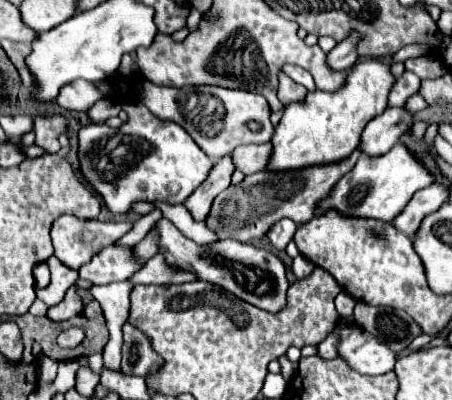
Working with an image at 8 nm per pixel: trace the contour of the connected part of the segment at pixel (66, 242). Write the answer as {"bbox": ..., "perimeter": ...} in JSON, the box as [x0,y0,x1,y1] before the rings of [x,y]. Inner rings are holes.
{"bbox":[51,215,131,269],"perimeter":[[[61,215],[51,229],[55,255],[71,269],[79,269],[81,265],[91,261],[91,257],[97,255],[103,247],[123,237],[129,229],[131,229],[131,223],[113,223],[113,221],[99,221],[99,219],[79,219],[75,215]]]}

